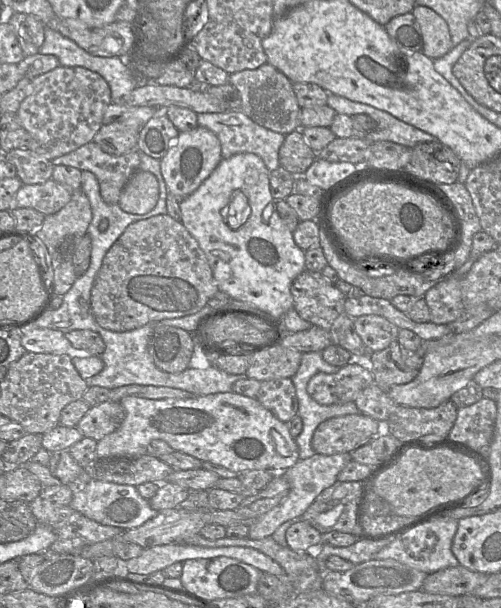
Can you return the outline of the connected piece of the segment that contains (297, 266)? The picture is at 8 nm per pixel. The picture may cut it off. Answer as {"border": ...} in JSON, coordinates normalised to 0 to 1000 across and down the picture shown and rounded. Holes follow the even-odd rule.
{"border":[[[475,252],[455,262],[443,262],[429,280],[377,322],[357,332],[361,367],[391,393],[407,414],[435,477],[461,490],[485,495],[517,508],[509,510],[541,525],[557,539],[563,520],[587,507],[581,467],[609,439],[609,413],[587,398],[585,385],[553,349],[537,301],[539,283],[525,263],[505,252]],[[471,314],[481,314],[499,339],[499,352],[479,373],[465,377],[453,368],[451,342]]]}

